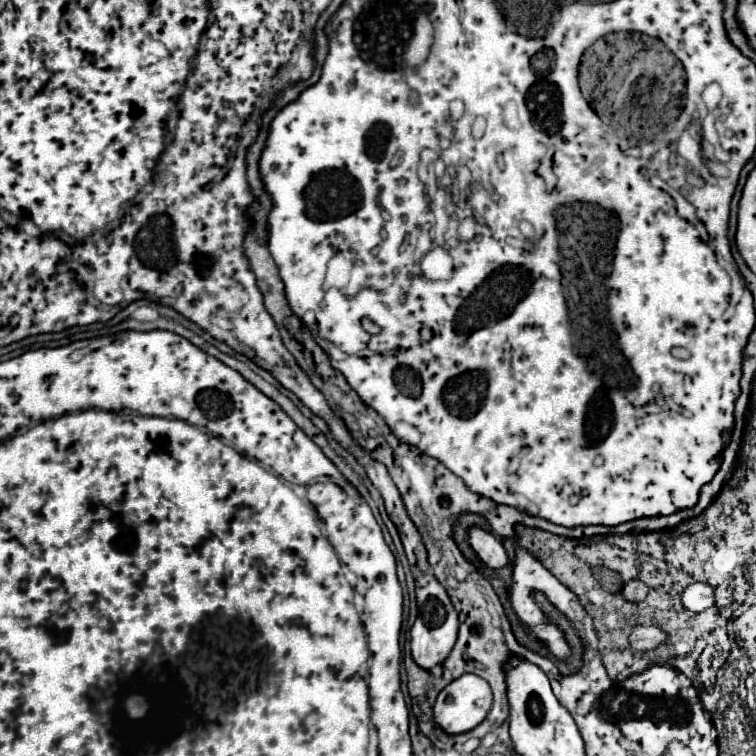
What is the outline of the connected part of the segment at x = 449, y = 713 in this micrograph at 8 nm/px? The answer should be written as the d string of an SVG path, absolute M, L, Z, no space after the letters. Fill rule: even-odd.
M461 675L459 679L455 679L453 683L449 683L437 697L433 713L435 713L435 723L449 735L459 735L459 733L467 733L471 729L475 729L489 713L493 703L493 695L491 695L491 687L485 679L481 679L479 675Z

